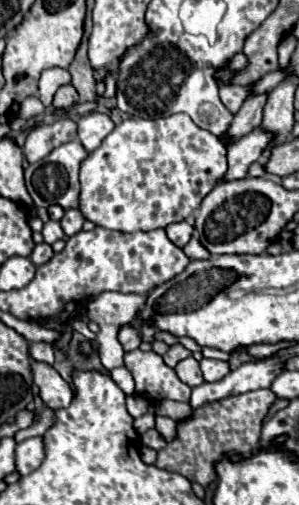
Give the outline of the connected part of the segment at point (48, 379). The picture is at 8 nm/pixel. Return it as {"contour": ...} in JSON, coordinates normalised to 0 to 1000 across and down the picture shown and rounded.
{"contour":[[[107,715],[107,739],[114,739],[114,758],[134,770],[134,786],[154,806],[167,806],[181,814],[234,806],[247,778],[181,727],[167,727],[154,719]]]}

